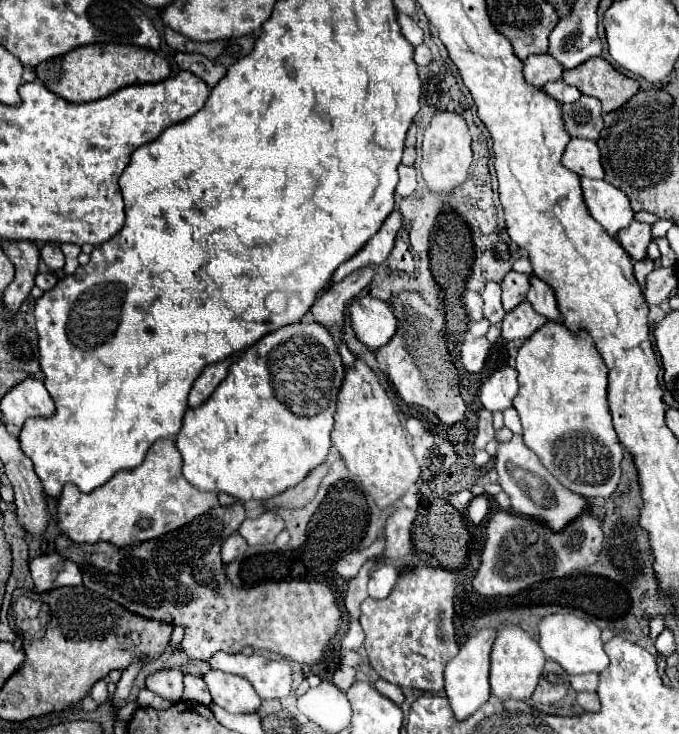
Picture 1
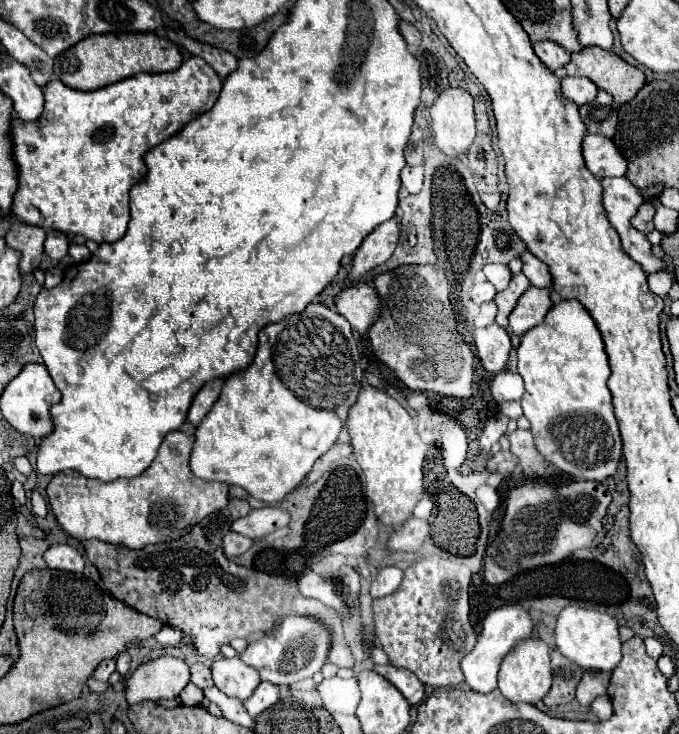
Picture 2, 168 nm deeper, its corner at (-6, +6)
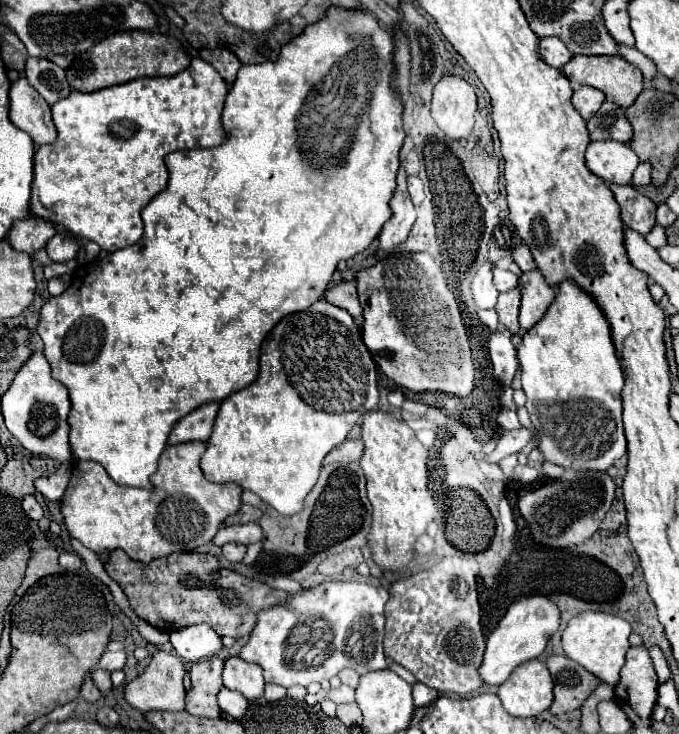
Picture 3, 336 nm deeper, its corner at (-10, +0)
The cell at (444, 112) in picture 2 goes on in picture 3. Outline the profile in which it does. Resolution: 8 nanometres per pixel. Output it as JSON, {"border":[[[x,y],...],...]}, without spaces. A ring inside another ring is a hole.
{"border":[[[444,76],[432,94],[432,118],[450,138],[464,138],[472,132],[476,92],[460,76]]]}

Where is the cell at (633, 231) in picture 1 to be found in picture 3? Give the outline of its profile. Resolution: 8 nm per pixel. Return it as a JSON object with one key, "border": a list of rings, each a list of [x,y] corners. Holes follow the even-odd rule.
{"border":[[[610,184],[610,190],[614,192],[616,202],[620,204],[622,222],[630,230],[646,236],[654,228],[654,224],[656,224],[656,220],[654,220],[656,204],[650,198],[642,196],[634,186]]]}

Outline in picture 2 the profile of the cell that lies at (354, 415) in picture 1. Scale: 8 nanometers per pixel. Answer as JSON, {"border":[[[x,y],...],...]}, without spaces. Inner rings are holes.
{"border":[[[362,384],[358,400],[350,408],[346,428],[348,428],[350,440],[352,440],[354,458],[358,460],[360,468],[364,470],[366,494],[374,502],[374,512],[376,512],[378,520],[388,526],[398,526],[398,524],[406,522],[412,516],[412,510],[418,504],[420,496],[424,494],[424,490],[420,486],[420,480],[422,480],[422,468],[420,468],[422,464],[420,462],[422,462],[422,454],[426,454],[426,444],[420,440],[414,420],[404,410],[404,406],[398,400],[394,400],[386,390],[374,388],[370,384]]]}

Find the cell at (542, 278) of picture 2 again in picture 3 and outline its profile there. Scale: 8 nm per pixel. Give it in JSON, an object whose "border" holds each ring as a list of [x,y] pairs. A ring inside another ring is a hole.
{"border":[[[522,244],[514,250],[514,262],[520,266],[522,272],[528,272],[528,270],[536,268],[536,262],[534,262],[534,258],[530,254],[530,248],[526,244]]]}

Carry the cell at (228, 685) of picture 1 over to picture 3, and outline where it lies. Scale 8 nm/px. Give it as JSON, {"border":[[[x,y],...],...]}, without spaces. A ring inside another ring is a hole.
{"border":[[[230,656],[224,662],[224,686],[244,694],[248,700],[256,700],[264,694],[262,668],[256,662]]]}

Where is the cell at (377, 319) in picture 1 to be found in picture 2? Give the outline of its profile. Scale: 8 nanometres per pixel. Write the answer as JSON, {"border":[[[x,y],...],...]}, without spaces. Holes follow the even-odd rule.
{"border":[[[364,282],[358,284],[360,286],[352,284],[350,288],[340,292],[340,296],[336,298],[336,310],[350,322],[356,332],[366,334],[368,328],[378,322],[378,316],[382,314],[382,304],[374,286],[366,286]]]}

